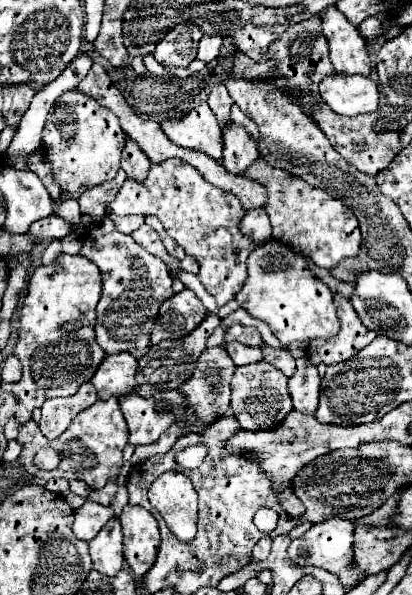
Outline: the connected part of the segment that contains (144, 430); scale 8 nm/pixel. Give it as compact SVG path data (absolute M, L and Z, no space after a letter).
M160 391L156 397L126 395L120 399L120 409L128 423L130 443L154 443L178 417L182 417L182 393Z

